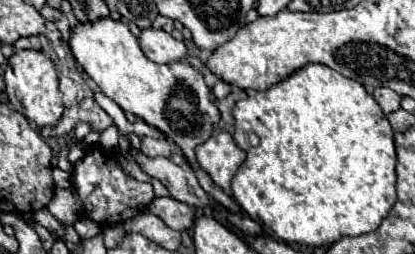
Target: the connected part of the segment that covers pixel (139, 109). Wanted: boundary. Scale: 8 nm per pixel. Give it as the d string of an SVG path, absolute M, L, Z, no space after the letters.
M102 18L96 24L78 24L72 30L70 46L74 58L108 98L112 98L124 112L142 118L146 124L168 136L182 150L182 156L192 166L198 184L218 204L238 212L238 206L232 202L232 198L222 188L218 188L196 162L194 150L214 132L214 126L220 120L220 110L214 104L212 90L208 90L202 74L194 66L188 62L172 62L162 66L154 64L144 56L138 38L128 30L128 26L112 18Z

